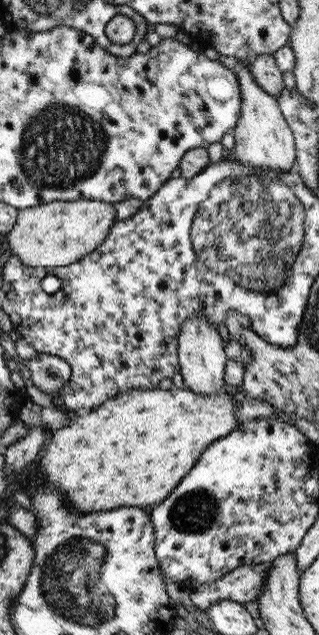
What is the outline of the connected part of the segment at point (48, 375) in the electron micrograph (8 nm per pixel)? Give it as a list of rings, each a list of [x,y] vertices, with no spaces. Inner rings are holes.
[[[38,353],[27,360],[26,365],[31,371],[33,384],[47,394],[59,392],[72,375],[72,368],[66,360],[47,353]]]

